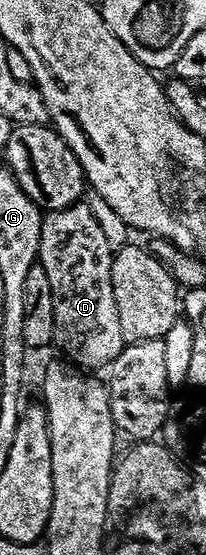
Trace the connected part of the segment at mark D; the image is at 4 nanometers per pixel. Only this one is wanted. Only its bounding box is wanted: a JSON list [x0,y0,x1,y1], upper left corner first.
[37,202,124,370]

